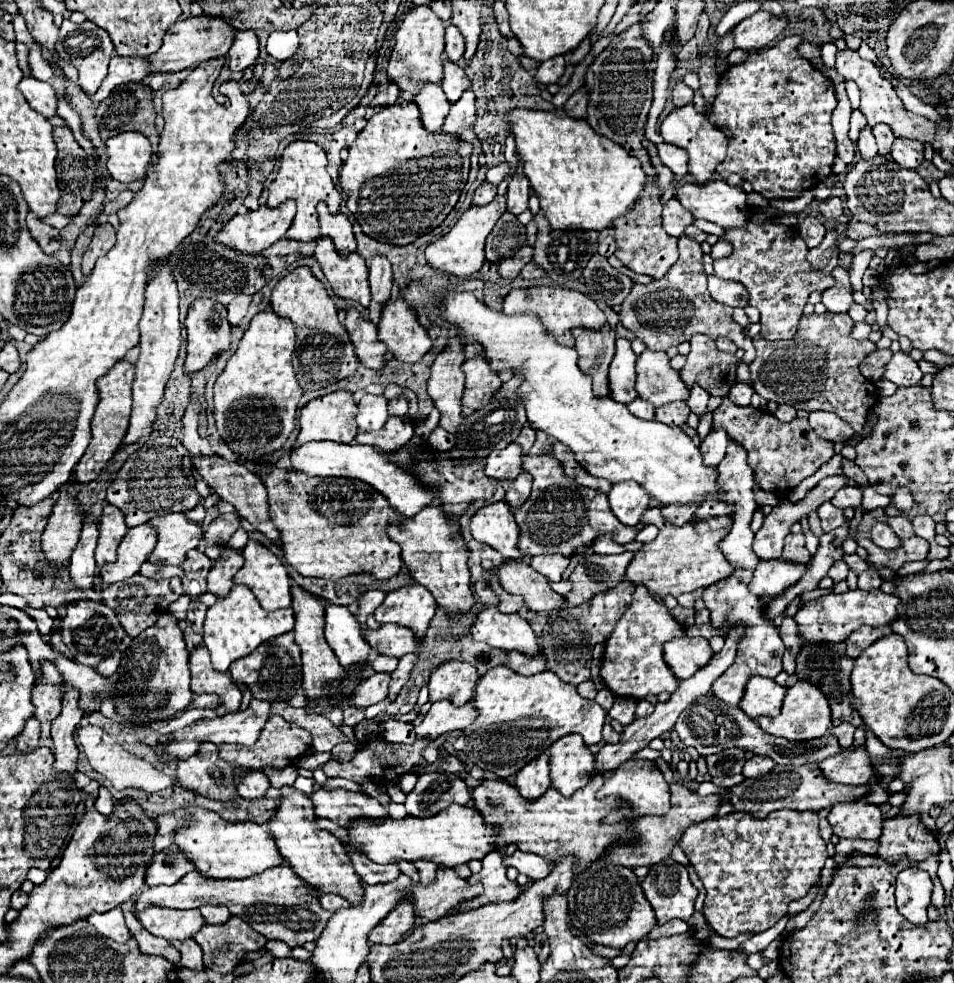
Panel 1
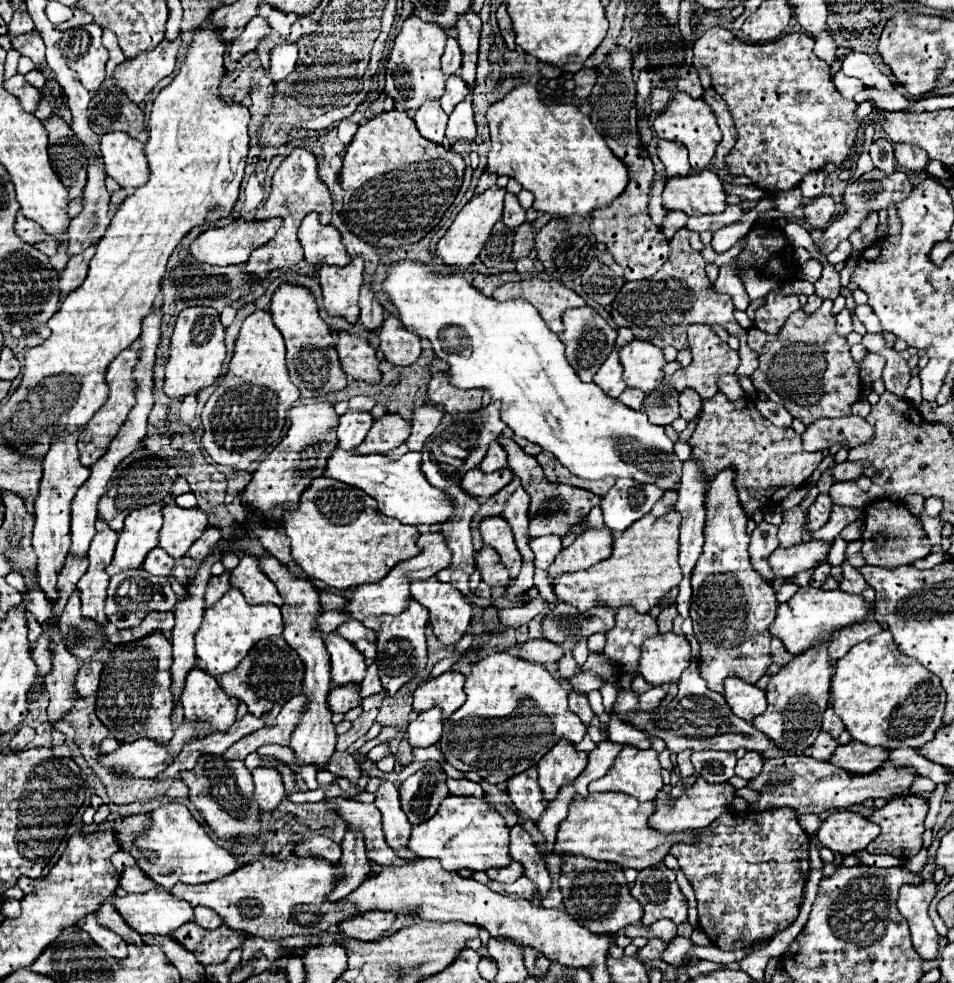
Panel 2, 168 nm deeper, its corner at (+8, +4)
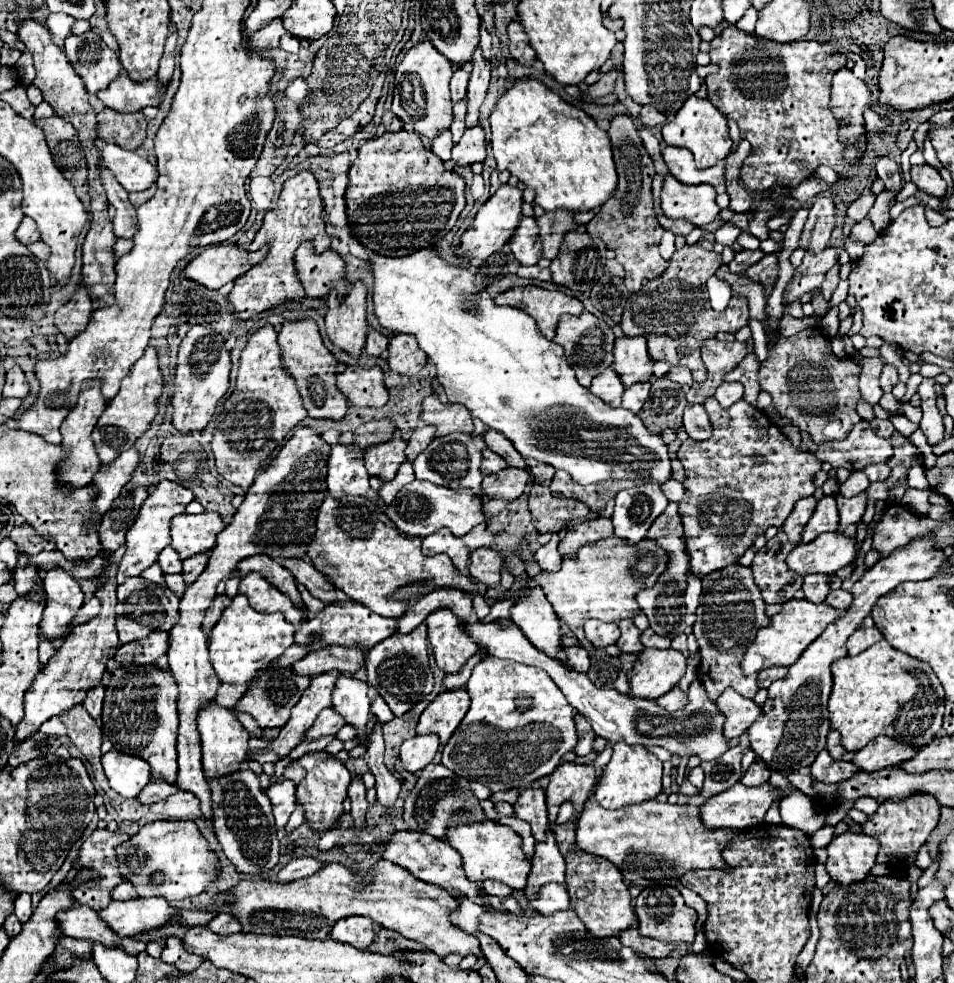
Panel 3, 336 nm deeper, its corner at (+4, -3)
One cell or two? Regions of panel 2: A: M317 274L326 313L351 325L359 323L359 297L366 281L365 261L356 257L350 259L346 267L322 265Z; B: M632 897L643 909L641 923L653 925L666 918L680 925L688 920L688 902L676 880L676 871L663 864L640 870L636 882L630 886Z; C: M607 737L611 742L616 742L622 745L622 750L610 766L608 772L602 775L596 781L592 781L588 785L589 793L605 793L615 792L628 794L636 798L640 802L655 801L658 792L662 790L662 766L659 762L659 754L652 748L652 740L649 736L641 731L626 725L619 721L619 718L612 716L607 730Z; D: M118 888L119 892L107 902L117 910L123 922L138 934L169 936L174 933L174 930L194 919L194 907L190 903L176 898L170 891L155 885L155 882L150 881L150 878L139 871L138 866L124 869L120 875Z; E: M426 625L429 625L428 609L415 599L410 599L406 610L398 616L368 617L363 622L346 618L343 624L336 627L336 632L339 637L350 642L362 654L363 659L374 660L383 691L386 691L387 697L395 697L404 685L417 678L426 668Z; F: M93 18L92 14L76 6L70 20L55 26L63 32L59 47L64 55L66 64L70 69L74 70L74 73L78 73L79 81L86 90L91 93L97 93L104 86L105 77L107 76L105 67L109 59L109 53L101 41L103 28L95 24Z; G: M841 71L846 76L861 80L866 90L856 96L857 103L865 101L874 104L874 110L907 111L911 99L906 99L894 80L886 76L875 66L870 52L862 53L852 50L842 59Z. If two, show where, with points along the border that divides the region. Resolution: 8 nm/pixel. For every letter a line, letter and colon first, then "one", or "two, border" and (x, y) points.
A: one
B: one
C: two, border (622, 745), (631, 744), (641, 749), (650, 749)
D: two, border (160, 889), (150, 889), (143, 893), (119, 892)
E: two, border (363, 622), (362, 624), (368, 627), (374, 634), (374, 659)
F: two, border (93, 23), (89, 22), (79, 27), (70, 27), (63, 32)
G: two, border (896, 88), (890, 90), (866, 89)

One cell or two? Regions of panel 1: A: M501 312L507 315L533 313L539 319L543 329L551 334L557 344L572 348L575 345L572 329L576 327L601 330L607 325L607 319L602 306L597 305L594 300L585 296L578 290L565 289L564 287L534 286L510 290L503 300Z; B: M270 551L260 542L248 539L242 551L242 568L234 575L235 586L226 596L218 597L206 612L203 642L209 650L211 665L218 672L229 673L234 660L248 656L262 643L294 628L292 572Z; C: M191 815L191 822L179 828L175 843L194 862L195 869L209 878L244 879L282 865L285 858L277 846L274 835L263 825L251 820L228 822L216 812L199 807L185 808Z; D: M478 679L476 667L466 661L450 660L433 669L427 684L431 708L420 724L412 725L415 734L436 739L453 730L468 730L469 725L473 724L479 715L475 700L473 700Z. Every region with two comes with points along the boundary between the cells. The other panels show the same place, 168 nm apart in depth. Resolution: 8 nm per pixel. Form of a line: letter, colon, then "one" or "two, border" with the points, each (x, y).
A: one
B: two, border (235, 585), (237, 583), (245, 585), (265, 609), (272, 610), (290, 607)
C: one
D: two, border (472, 699), (462, 704), (455, 704), (449, 699), (437, 699), (432, 703)

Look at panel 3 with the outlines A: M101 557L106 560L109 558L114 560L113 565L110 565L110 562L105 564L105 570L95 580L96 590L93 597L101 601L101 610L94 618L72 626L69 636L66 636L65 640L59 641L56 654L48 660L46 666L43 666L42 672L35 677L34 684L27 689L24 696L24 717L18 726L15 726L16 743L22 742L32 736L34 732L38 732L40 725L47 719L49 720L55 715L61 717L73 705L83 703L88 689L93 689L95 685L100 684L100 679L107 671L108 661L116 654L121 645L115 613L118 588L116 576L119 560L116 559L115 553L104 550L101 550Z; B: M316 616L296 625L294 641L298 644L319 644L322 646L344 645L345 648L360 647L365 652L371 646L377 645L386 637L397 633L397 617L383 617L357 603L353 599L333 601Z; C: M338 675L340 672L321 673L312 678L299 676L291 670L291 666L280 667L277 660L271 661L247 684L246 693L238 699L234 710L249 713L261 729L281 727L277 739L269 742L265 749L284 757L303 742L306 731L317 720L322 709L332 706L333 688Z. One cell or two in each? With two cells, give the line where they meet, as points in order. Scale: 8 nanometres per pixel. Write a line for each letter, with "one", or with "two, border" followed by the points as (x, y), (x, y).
A: one
B: one
C: two, border (311, 678), (309, 684), (290, 710), (289, 719), (281, 728)

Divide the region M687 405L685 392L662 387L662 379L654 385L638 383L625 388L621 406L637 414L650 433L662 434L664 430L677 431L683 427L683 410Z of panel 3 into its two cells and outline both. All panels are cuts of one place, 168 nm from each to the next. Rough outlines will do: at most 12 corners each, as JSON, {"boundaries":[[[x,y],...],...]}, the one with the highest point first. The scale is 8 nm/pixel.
{"boundaries":[[[656,378],[637,417],[650,433],[683,427],[685,392]],[[650,383],[625,388],[621,406],[637,414],[649,397]]]}

